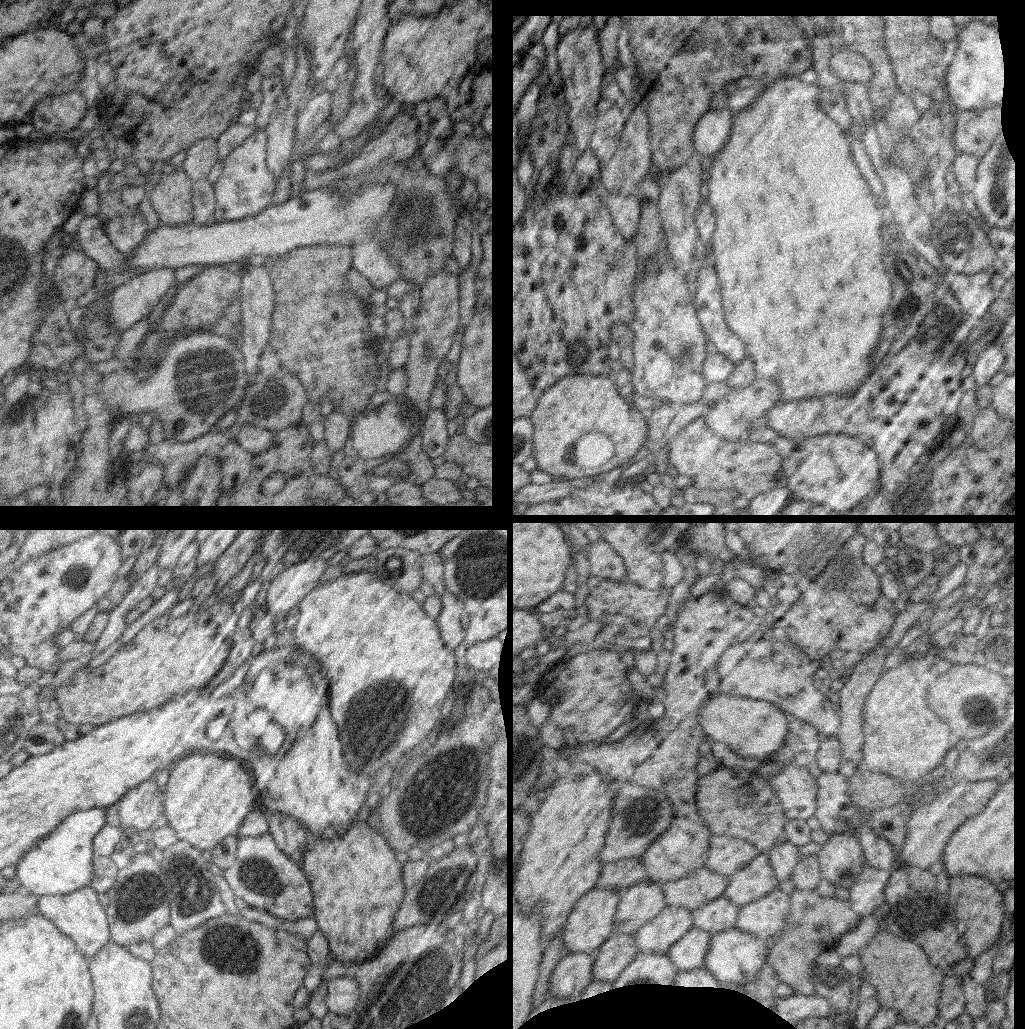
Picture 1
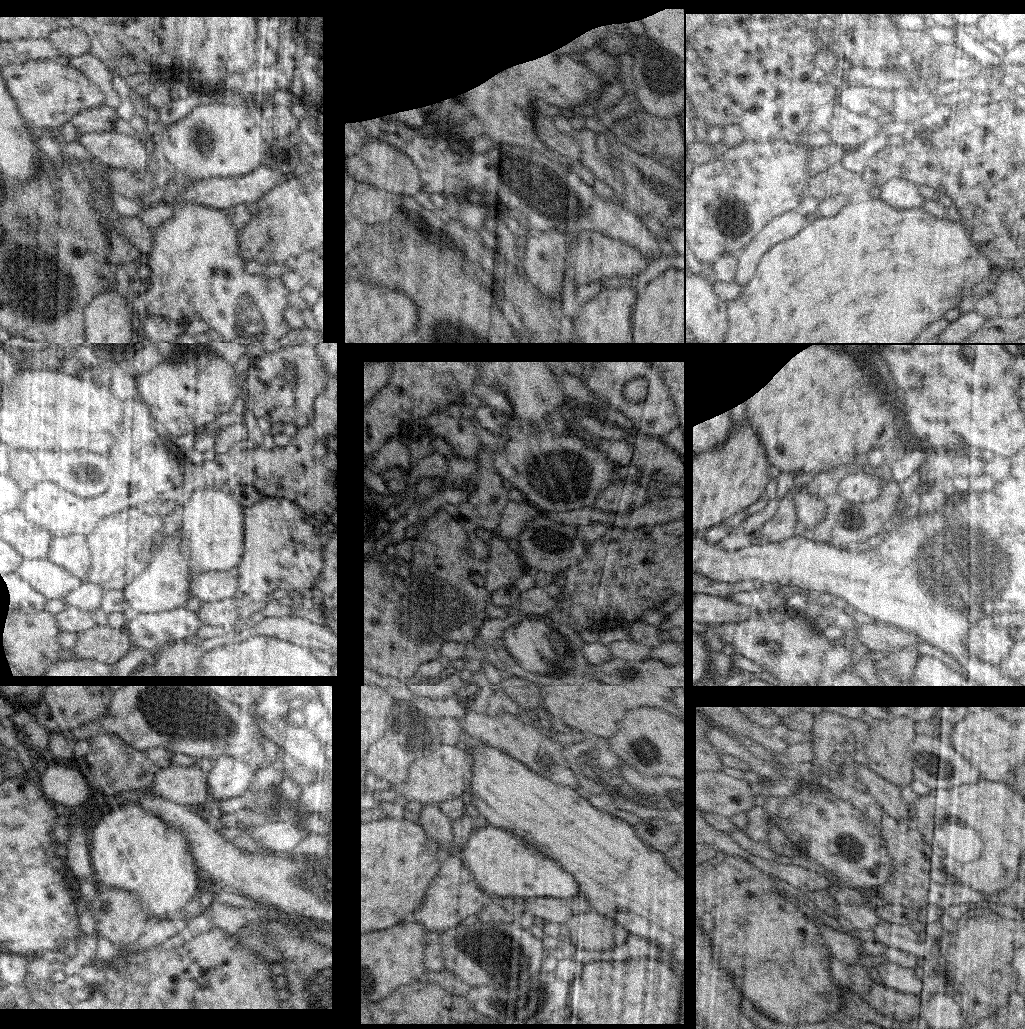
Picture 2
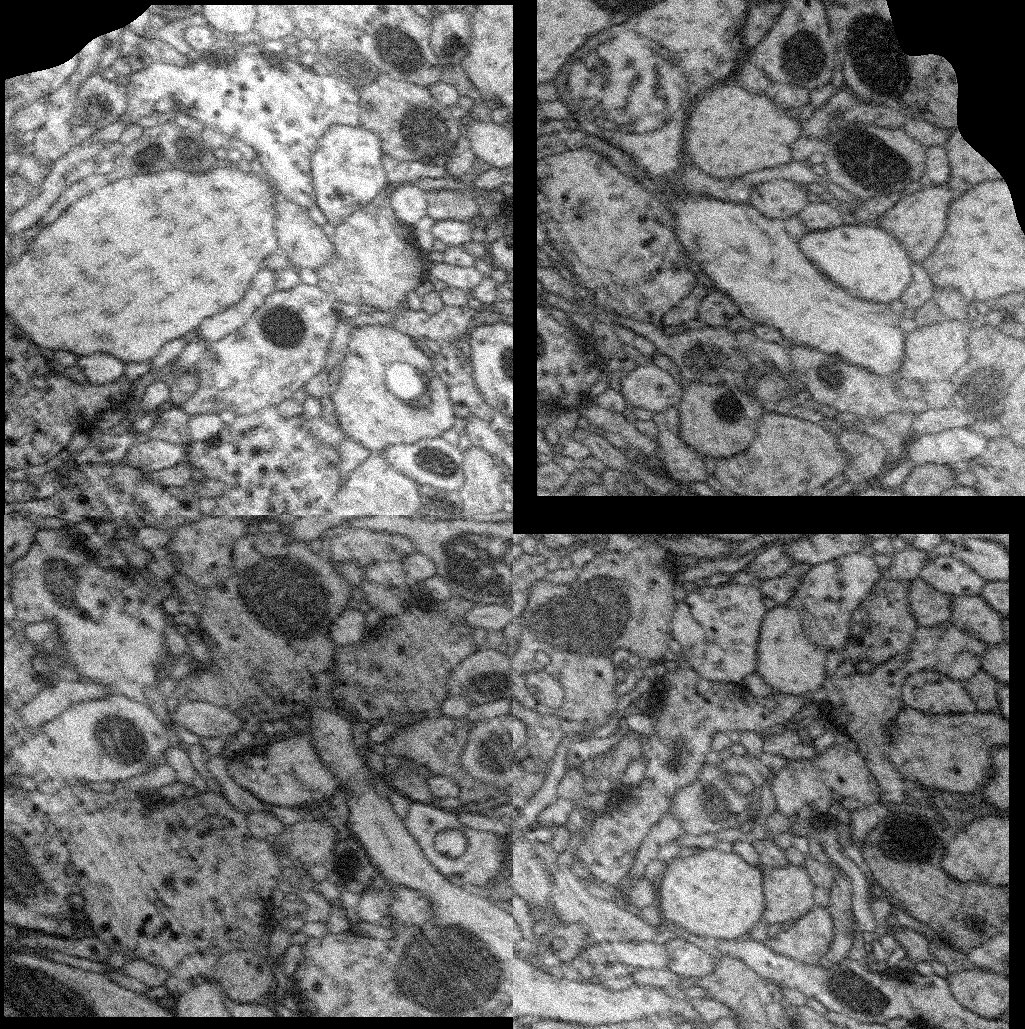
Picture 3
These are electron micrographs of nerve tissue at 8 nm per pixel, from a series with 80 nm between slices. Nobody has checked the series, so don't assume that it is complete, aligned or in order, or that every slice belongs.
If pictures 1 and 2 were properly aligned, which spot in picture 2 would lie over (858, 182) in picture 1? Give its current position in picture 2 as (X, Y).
(904, 335)

